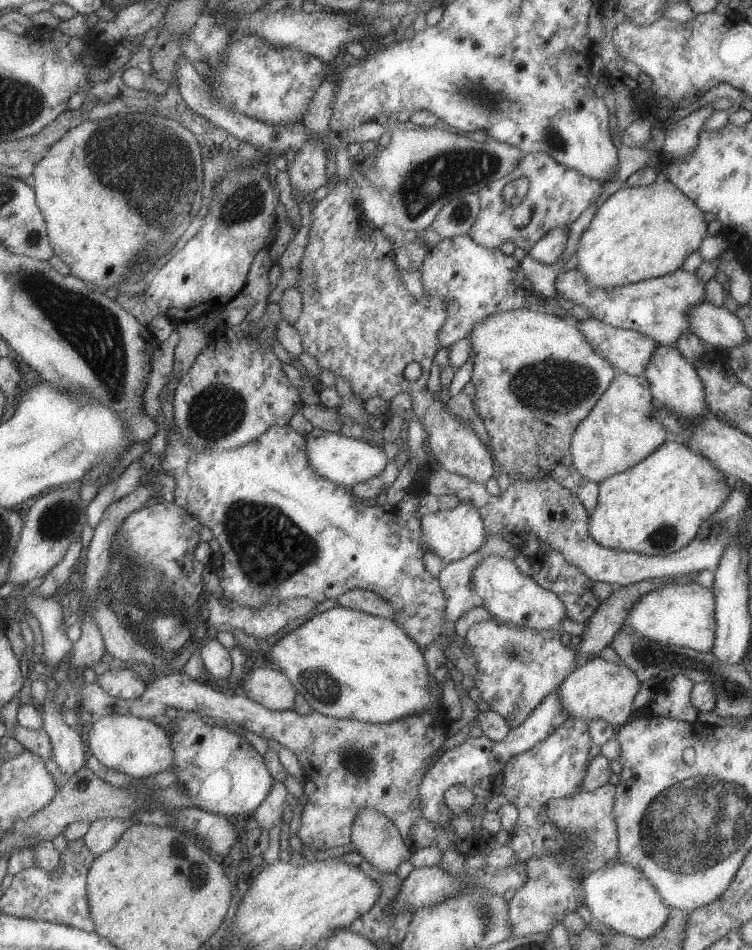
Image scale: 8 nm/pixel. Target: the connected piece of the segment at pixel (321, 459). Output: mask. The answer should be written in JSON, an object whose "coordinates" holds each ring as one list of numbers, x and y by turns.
{"coordinates":[[319,427,311,429,311,432,304,437,305,456,309,466,313,467,314,471,325,480,347,489,376,475,387,464,385,461,386,454,381,448,369,445,365,441,347,438,339,433,332,433]]}

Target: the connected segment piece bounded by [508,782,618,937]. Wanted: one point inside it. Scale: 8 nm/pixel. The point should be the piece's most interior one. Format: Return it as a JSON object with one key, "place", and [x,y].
{"place":[553,887]}

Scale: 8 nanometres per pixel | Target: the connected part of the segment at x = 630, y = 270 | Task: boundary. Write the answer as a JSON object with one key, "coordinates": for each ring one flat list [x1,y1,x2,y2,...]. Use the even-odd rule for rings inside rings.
{"coordinates":[[658,177,644,187,621,185,617,192,610,194,599,206,579,238,574,252,577,258,575,269,579,269,596,287,603,289,657,278,681,269,685,258,697,251,701,240,708,236,706,228,703,212,669,179]]}

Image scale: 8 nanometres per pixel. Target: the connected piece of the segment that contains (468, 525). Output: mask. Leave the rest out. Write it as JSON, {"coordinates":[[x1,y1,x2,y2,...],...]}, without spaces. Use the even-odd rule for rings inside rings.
{"coordinates":[[467,501,460,502,450,511,437,511,423,515,420,518,420,531,424,550,435,553,445,564,464,559,477,552,485,540,481,517]]}

